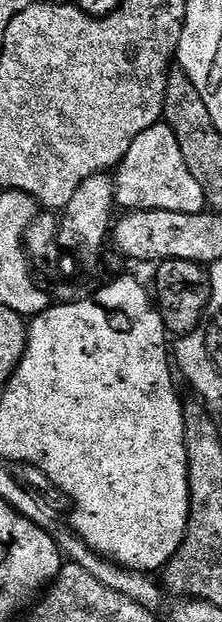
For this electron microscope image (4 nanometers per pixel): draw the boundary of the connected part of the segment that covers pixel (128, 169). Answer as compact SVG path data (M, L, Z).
M157 123L154 127L142 131L142 135L134 139L130 151L125 155L122 167L125 168L128 189L132 193L137 193L144 200L141 202L148 207L188 209L199 206L196 204L204 197L204 185L184 154L184 145L180 142L175 127L164 124Z

